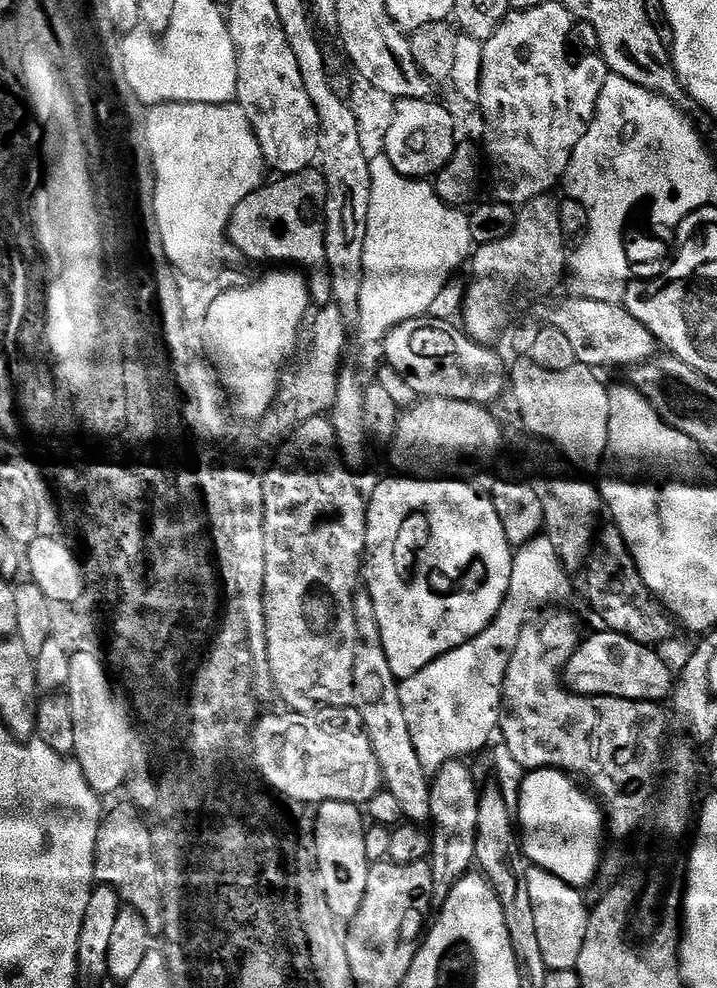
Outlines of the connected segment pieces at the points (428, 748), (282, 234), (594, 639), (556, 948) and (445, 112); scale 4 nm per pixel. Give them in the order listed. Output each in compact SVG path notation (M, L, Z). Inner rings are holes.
M543 534L535 536L530 542L515 549L508 593L492 625L482 630L482 634L478 634L470 642L442 654L437 660L418 670L418 674L399 681L402 711L406 714L406 726L410 728L410 742L414 742L414 750L418 754L418 762L422 762L422 770L435 774L442 766L446 766L446 762L469 758L468 756L482 751L484 747L489 747L488 739L492 735L495 737L500 727L506 666L510 662L514 646L518 646L520 631L529 623L533 614L549 606L563 605L560 603L572 592L568 580L569 573L564 571L562 562L554 550L554 542L550 542L550 538Z
M315 167L305 168L302 172L281 175L279 178L276 178L273 184L267 184L265 183L257 188L256 191L251 192L246 198L242 198L242 202L238 202L238 206L228 223L228 239L231 240L232 244L236 247L237 253L243 259L245 256L248 260L280 260L276 262L283 262L285 265L295 266L297 269L303 270L308 281L308 294L311 303L316 306L331 305L333 303L332 283L330 282L330 270L326 262L326 234L324 233L324 203L328 197L328 187L324 181L323 171L317 170Z
M599 630L592 637L581 639L576 652L568 660L562 670L562 683L568 691L576 696L609 696L623 700L650 700L664 702L671 697L674 687L674 672L668 669L668 664L659 656L655 647L640 644L629 636L611 630Z
M535 866L525 871L524 882L532 903L537 937L545 964L549 971L574 970L586 936L586 922L589 914L587 903L584 904L581 897L583 896L581 891L562 882L556 875Z
M400 98L386 133L383 155L388 156L400 175L414 180L432 178L450 162L457 143L456 120L450 109L443 108L436 98Z

